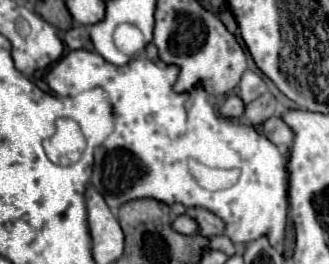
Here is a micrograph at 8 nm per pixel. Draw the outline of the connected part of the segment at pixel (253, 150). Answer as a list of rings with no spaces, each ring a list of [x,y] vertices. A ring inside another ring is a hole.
[[[80,49],[70,51],[58,63],[54,63],[46,75],[46,83],[56,95],[62,97],[72,97],[96,87],[102,87],[108,93],[116,115],[116,125],[110,137],[106,137],[106,141],[94,151],[94,169],[90,183],[94,189],[98,189],[98,193],[102,193],[112,211],[118,211],[120,205],[132,199],[144,197],[162,201],[166,205],[182,203],[184,207],[202,207],[224,221],[224,235],[230,237],[234,245],[246,247],[250,241],[256,241],[258,237],[270,237],[270,245],[280,245],[288,217],[288,159],[272,141],[268,141],[252,125],[234,123],[234,119],[222,119],[202,87],[194,87],[190,93],[176,93],[172,89],[176,77],[178,67],[174,65],[164,67],[162,63],[154,63],[150,59],[132,59],[128,65],[116,67],[108,63],[104,57],[100,57],[96,51],[90,53]],[[190,159],[216,167],[240,167],[240,179],[228,189],[206,191],[190,175]]]

